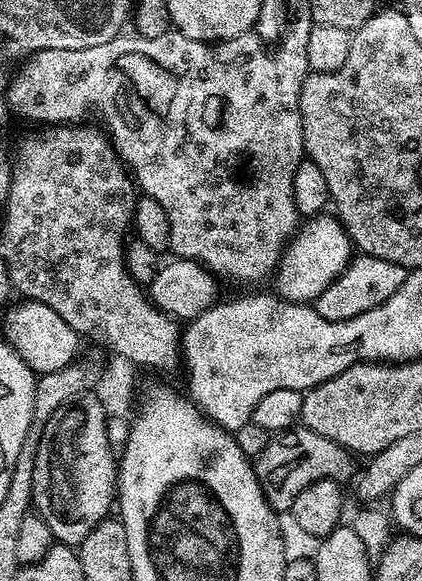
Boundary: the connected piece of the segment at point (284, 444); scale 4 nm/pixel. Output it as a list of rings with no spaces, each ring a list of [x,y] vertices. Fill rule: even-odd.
[[[298,424],[288,430],[278,430],[270,437],[267,448],[263,448],[253,462],[253,470],[271,509],[289,512],[292,511],[295,496],[299,496],[299,492],[313,482],[324,478],[348,479],[355,470],[352,461],[354,459],[348,450],[327,440],[327,436],[319,436],[319,432],[311,432],[306,426]]]

